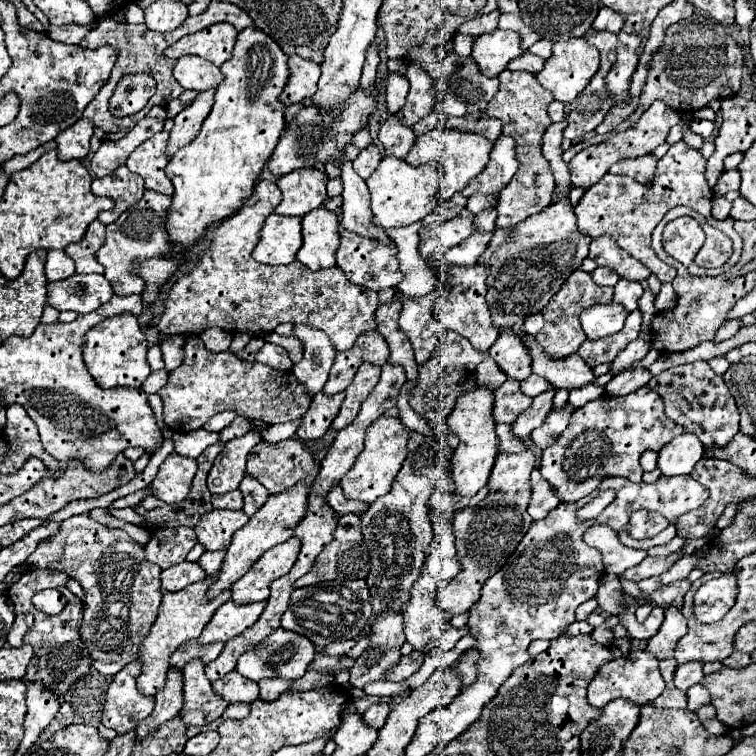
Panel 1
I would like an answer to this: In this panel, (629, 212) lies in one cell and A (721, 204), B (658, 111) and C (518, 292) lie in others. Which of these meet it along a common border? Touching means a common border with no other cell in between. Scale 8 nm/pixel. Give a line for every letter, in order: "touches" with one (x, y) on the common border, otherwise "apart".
A: touches (711, 212)
B: touches (598, 181)
C: touches (576, 217)

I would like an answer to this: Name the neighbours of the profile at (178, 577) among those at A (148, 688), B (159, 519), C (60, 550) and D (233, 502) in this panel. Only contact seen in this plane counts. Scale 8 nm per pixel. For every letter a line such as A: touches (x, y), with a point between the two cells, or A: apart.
A: touches (187, 586)
B: apart
C: touches (160, 579)
D: apart

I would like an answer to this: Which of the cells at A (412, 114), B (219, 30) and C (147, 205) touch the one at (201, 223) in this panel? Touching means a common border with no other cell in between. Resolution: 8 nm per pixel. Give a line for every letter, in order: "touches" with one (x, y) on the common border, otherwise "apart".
A: apart
B: touches (232, 49)
C: touches (155, 256)

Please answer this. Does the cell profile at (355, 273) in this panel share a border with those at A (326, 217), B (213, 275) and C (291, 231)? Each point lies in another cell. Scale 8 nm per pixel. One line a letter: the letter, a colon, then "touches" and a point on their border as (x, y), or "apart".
A: touches (337, 248)
B: touches (353, 282)
C: apart

